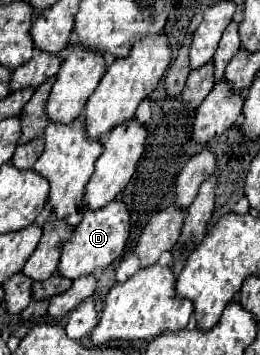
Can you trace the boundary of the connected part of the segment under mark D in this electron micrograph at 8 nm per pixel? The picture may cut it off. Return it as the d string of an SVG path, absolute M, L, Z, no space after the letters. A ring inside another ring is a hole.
M115 199L111 201L111 205L105 205L97 211L85 209L83 221L77 225L75 235L61 249L59 273L69 279L79 279L83 275L91 275L97 269L105 269L123 253L129 239L129 231L131 231L131 215L123 201Z

